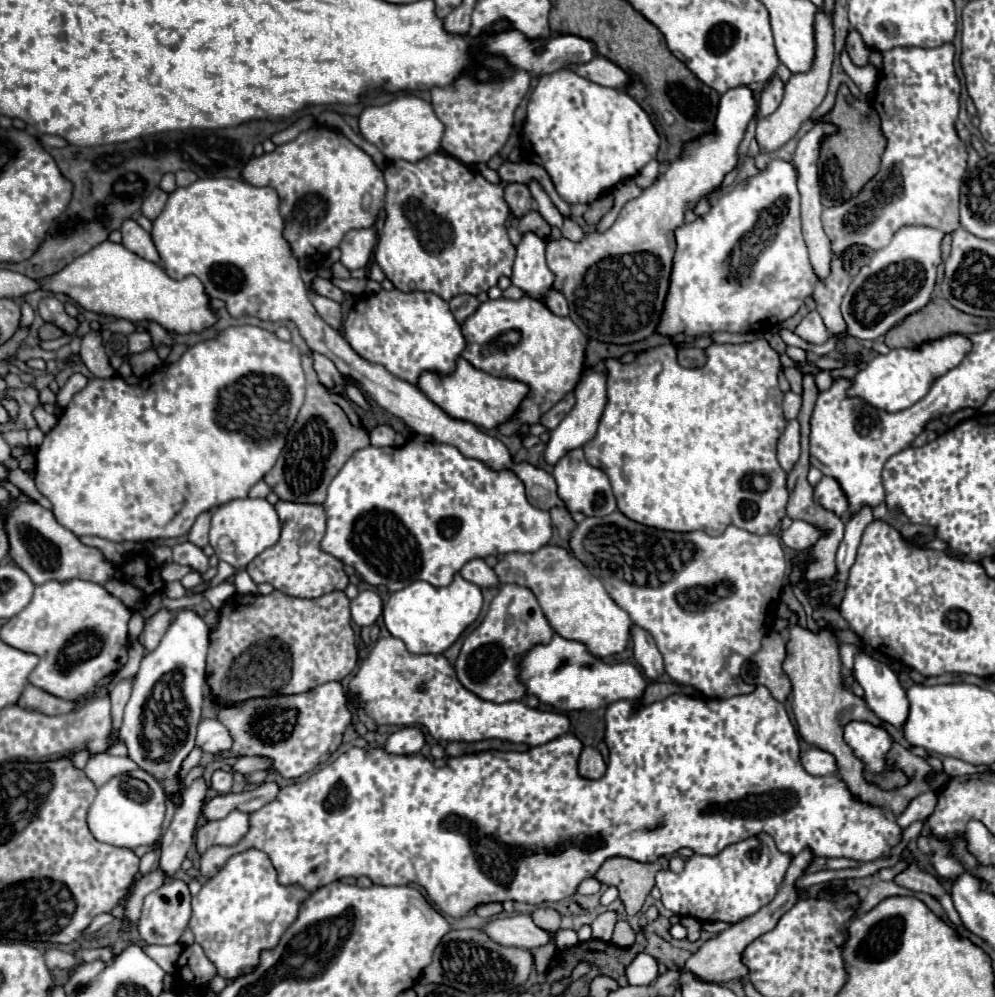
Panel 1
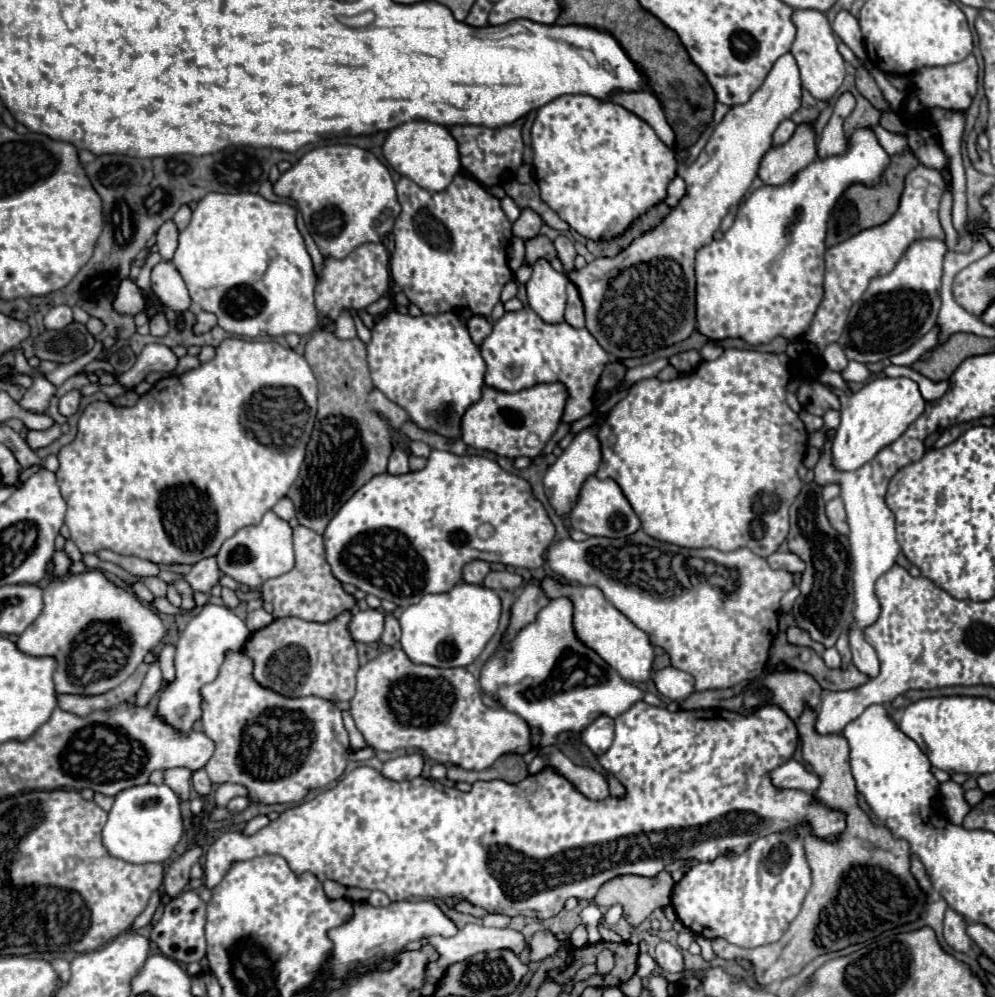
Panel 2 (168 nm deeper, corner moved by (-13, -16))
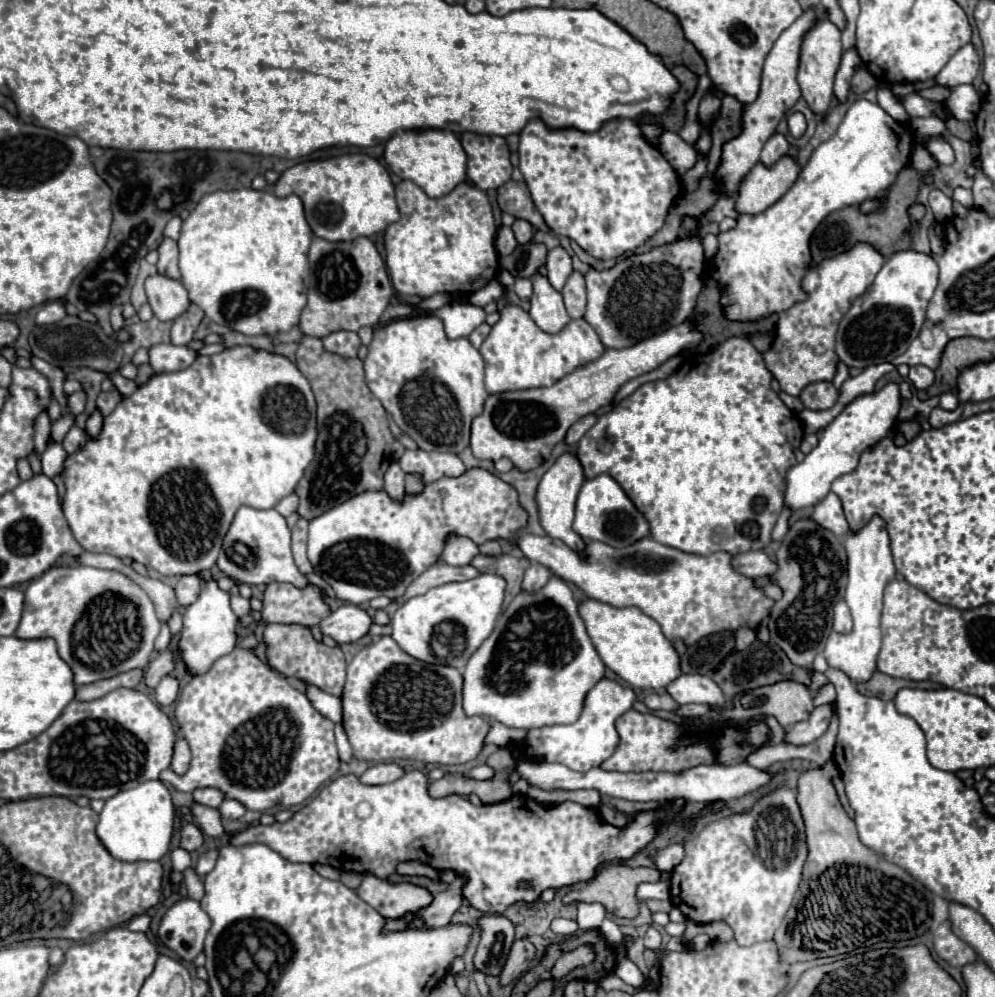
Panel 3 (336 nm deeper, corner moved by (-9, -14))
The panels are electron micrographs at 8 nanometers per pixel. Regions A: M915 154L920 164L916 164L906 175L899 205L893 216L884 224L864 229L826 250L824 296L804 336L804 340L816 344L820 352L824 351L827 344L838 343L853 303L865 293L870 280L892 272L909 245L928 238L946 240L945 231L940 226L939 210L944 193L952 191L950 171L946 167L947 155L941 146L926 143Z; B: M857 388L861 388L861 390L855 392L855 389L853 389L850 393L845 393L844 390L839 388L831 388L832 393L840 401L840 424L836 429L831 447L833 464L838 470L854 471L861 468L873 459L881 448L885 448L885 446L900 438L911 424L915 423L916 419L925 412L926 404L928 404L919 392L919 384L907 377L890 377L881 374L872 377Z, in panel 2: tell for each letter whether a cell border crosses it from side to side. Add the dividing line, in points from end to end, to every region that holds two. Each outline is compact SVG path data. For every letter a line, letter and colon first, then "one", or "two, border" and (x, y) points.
A: two, border (920, 163), (931, 167), (934, 166), (950, 181)
B: one

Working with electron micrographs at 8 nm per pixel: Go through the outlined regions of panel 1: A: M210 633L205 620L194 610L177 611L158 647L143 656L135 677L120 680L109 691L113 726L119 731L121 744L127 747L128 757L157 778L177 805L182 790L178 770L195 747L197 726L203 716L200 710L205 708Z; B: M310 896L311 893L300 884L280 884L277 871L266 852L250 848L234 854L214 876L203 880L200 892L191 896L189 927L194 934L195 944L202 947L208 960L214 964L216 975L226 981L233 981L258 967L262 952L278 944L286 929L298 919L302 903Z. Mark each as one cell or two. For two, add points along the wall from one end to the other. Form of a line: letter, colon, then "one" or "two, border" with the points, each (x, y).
A: two, border (134, 677), (126, 703), (118, 729)
B: one

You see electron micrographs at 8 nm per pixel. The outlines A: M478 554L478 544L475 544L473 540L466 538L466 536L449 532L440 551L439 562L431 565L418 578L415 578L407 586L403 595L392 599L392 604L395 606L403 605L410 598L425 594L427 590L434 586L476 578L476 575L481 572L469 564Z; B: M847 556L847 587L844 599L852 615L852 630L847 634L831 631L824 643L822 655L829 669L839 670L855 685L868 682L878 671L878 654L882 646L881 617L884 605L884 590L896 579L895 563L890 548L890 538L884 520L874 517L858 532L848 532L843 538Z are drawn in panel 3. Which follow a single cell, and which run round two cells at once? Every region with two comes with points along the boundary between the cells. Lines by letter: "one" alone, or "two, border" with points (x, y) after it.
A: two, border (439, 562), (446, 562), (450, 565), (468, 565)
B: one

